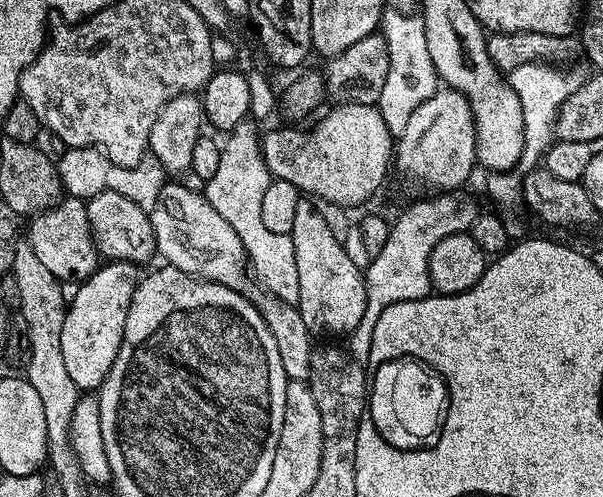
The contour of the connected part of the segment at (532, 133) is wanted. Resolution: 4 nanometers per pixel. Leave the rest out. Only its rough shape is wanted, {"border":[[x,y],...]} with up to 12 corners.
{"border":[[547,62],[508,71],[522,101],[516,173],[538,169],[579,78]]}

